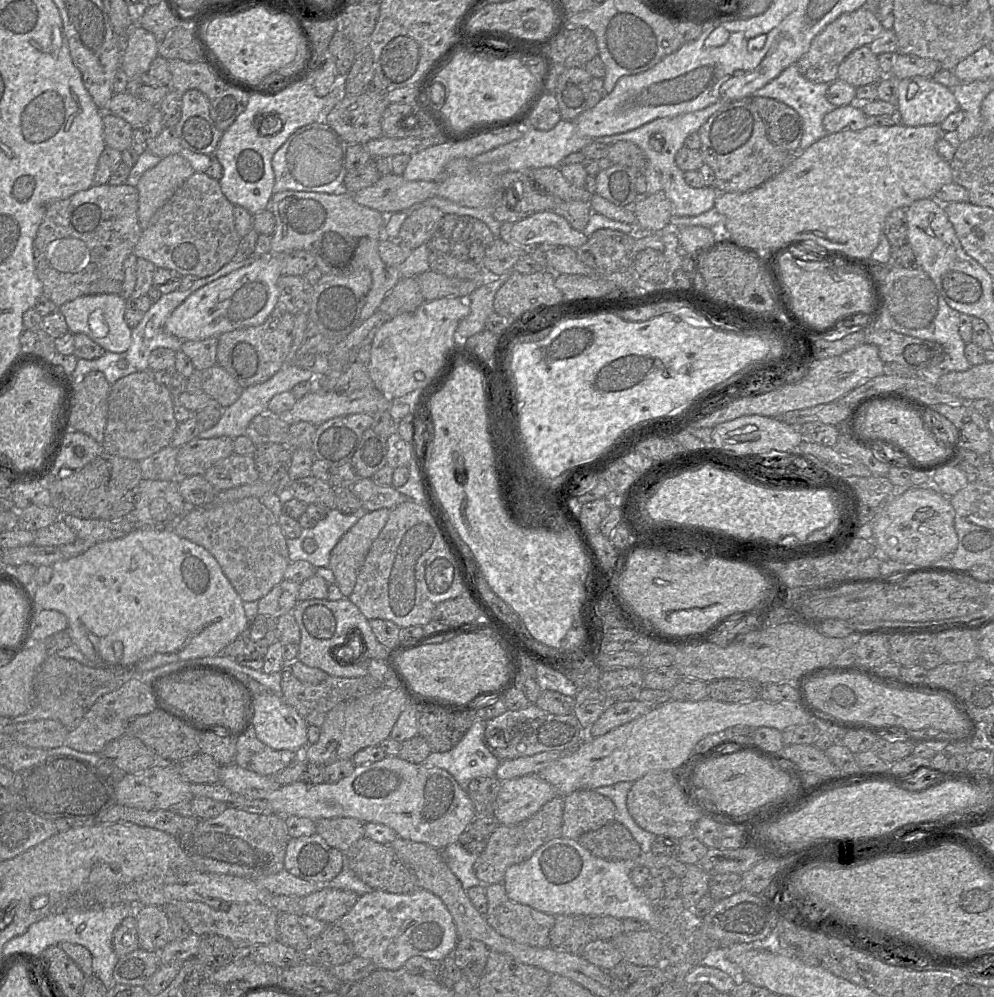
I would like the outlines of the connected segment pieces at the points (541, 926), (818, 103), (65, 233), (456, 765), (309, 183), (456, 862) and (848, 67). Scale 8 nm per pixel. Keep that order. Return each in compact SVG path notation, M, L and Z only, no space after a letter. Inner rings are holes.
M503 883L484 886L488 903L488 909L484 916L496 932L520 944L541 948L549 946L549 933L555 923L556 916L512 901L507 896Z
M796 63L785 68L775 79L768 82L762 88L754 91L750 96L769 97L776 99L792 107L802 118L803 135L799 144L799 151L804 151L813 143L827 135L823 126L824 116L835 110L837 106L830 103L826 97L830 83L817 83L806 79L799 71Z
M94 184L66 199L50 203L33 242L36 275L43 285L42 295L60 307L81 296L120 294L124 261L133 253L141 233L137 188L128 184ZM64 238L80 239L87 246L87 265L77 273L59 272L46 259L49 243Z
M476 719L457 745L446 752L431 752L421 764L448 771L465 790L476 777L496 777L501 760L484 743L485 723Z
M324 119L301 127L273 155L273 194L287 190L328 194L347 192L344 177L348 145Z
M458 841L447 845L440 851L448 867L460 880L465 890L473 886L484 885L474 872L474 863L479 853L469 852Z
M869 45L852 51L838 68L838 79L854 87L879 82L883 76L878 63L878 55L870 50Z

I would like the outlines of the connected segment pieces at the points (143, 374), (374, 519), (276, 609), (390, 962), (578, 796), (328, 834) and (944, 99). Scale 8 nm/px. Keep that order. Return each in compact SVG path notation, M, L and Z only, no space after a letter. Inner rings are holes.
M150 369L137 371L111 384L103 451L142 460L171 444L178 427L174 417L175 398L169 387L158 383Z
M390 510L367 512L337 542L330 554L329 568L344 597L352 593L359 569L367 553L385 526Z
M283 579L258 600L258 614L278 619L291 612L298 603L300 583Z
M373 889L358 897L354 906L337 924L353 944L355 955L373 962L376 969L396 970L413 956L440 962L452 954L458 935L448 908L432 892L390 893Z
M576 790L563 796L562 836L574 840L615 820L616 806L595 790Z
M353 817L323 818L316 822L316 833L329 846L345 852L353 843L364 837L364 824Z
M914 76L899 81L896 109L901 114L901 124L917 127L940 125L947 116L960 108L952 89L936 83L932 78Z

